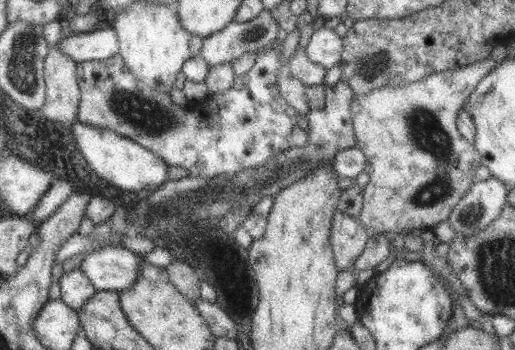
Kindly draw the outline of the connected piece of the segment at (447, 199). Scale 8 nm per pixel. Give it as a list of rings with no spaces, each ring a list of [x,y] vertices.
[[[489,56],[463,68],[430,74],[421,80],[397,87],[383,87],[369,95],[353,96],[351,102],[352,127],[357,147],[371,164],[369,182],[363,191],[364,203],[358,215],[361,225],[370,237],[386,232],[407,234],[434,228],[447,221],[453,208],[468,193],[475,170],[482,165],[482,157],[474,144],[469,144],[458,132],[457,120],[461,108],[473,90],[499,62]]]

